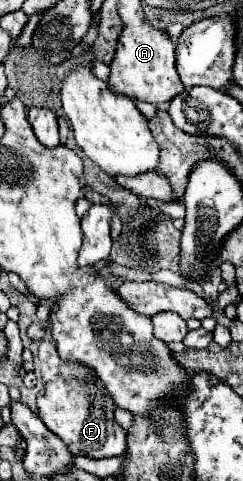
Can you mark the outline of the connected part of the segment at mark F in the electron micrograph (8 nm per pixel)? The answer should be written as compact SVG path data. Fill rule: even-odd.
M40 342L40 370L44 390L38 394L38 416L50 432L66 442L72 454L90 458L120 456L126 452L126 434L114 420L114 402L86 366L70 366L60 360L52 342Z

